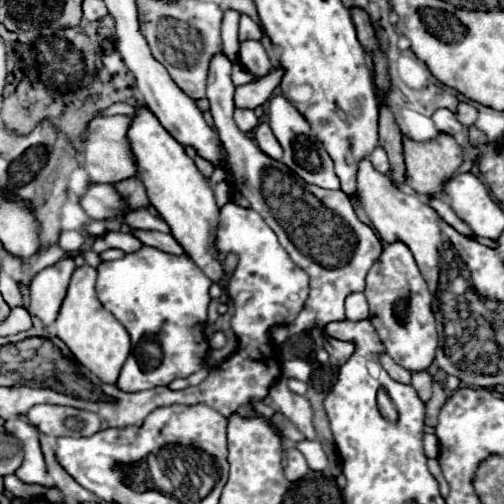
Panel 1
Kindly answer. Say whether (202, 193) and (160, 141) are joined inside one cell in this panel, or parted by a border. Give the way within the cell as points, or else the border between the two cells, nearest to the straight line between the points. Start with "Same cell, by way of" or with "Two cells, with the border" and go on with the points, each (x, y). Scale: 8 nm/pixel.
Same cell, by way of (161, 154)

